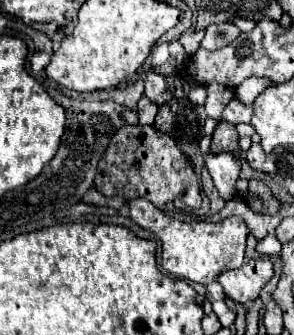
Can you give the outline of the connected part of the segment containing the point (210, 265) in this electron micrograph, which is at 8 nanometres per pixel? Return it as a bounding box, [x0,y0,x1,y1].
[128,198,248,284]

